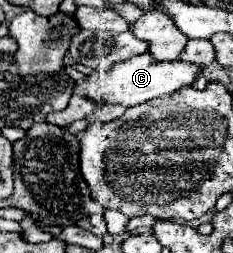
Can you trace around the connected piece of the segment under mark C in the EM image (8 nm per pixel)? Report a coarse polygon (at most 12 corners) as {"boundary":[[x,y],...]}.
{"boundary":[[143,53],[77,93],[133,107],[189,87],[203,67]]}

